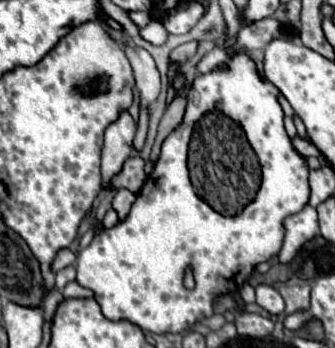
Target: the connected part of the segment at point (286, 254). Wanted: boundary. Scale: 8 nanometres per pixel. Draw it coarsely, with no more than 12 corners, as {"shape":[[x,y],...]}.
{"shape":[[305,205],[287,217],[279,261],[295,253],[317,235],[317,211]]}

